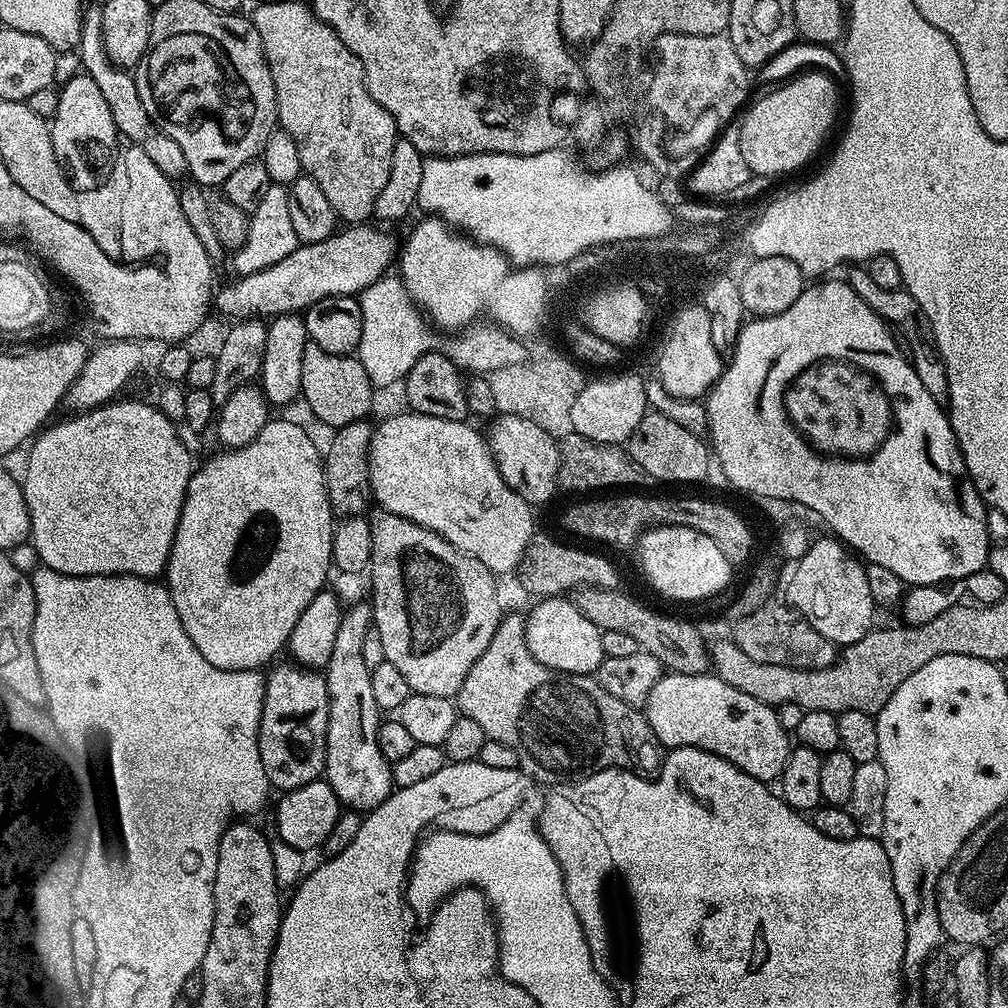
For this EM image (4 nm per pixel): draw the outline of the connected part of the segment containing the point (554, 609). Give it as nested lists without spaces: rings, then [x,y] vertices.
[[[563,595],[540,598],[535,601],[532,613],[527,613],[524,621],[524,637],[530,654],[559,672],[569,672],[586,676],[595,673],[599,664],[604,661],[601,630],[578,610],[578,606]]]

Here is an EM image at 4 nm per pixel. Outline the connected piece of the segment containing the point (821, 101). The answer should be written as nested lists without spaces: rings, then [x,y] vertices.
[[[808,70],[760,96],[739,121],[742,155],[753,177],[780,176],[800,168],[820,148],[836,120],[836,84],[831,75]]]

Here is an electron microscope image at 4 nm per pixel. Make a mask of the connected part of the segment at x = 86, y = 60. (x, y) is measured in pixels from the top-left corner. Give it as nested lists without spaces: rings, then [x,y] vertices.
[[[89,7],[85,11],[84,25],[80,31],[79,52],[80,64],[84,67],[81,69],[90,78],[94,78],[98,90],[102,90],[102,95],[106,97],[106,106],[110,106],[110,118],[114,118],[117,133],[123,139],[125,136],[131,147],[146,153],[154,162],[154,166],[158,166],[158,170],[162,170],[162,174],[166,174],[170,178],[177,178],[176,176],[180,175],[183,177],[187,173],[188,163],[182,146],[178,146],[178,142],[174,142],[174,138],[170,138],[170,134],[163,132],[154,122],[154,118],[150,118],[150,113],[147,112],[142,97],[138,95],[135,75],[129,69],[119,68],[106,54],[106,46],[102,42],[102,18],[99,7]]]

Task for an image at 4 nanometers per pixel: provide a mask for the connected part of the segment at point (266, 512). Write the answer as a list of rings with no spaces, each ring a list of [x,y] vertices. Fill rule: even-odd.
[[[276,418],[269,419],[266,426],[262,426],[262,434],[258,434],[258,438],[254,438],[254,442],[250,442],[241,448],[230,448],[227,450],[220,450],[217,456],[212,456],[204,465],[197,467],[190,478],[190,486],[186,490],[186,502],[182,506],[182,518],[178,518],[178,530],[174,534],[174,542],[172,549],[168,555],[168,562],[166,565],[166,587],[170,598],[174,602],[174,610],[178,610],[178,618],[182,618],[182,626],[186,630],[186,634],[190,634],[190,642],[194,642],[194,646],[198,646],[198,650],[202,653],[202,658],[206,658],[206,662],[210,662],[210,666],[218,666],[218,670],[260,670],[265,666],[263,664],[271,665],[276,655],[281,651],[285,651],[290,634],[294,630],[294,622],[298,622],[298,617],[302,615],[302,610],[306,610],[306,606],[310,606],[310,598],[314,598],[314,594],[325,591],[328,580],[328,568],[333,567],[333,533],[334,533],[334,513],[330,502],[328,501],[328,491],[324,485],[324,462],[322,459],[321,449],[316,449],[314,441],[308,437],[308,432],[300,424],[295,424],[292,420],[276,420]]]

